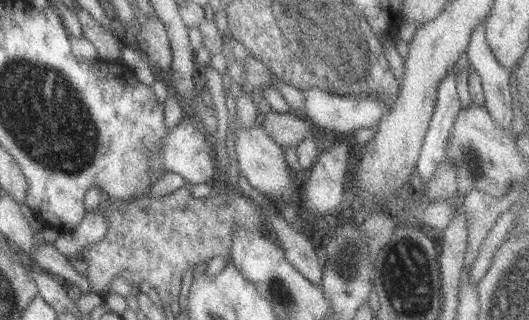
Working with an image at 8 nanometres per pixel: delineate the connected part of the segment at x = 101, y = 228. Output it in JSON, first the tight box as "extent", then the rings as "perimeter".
{"extent":[51,207,106,259],"perimeter":[[[100,207],[86,212],[81,222],[65,235],[60,235],[51,245],[57,253],[67,259],[81,259],[89,245],[98,242],[105,235],[106,222]]]}

